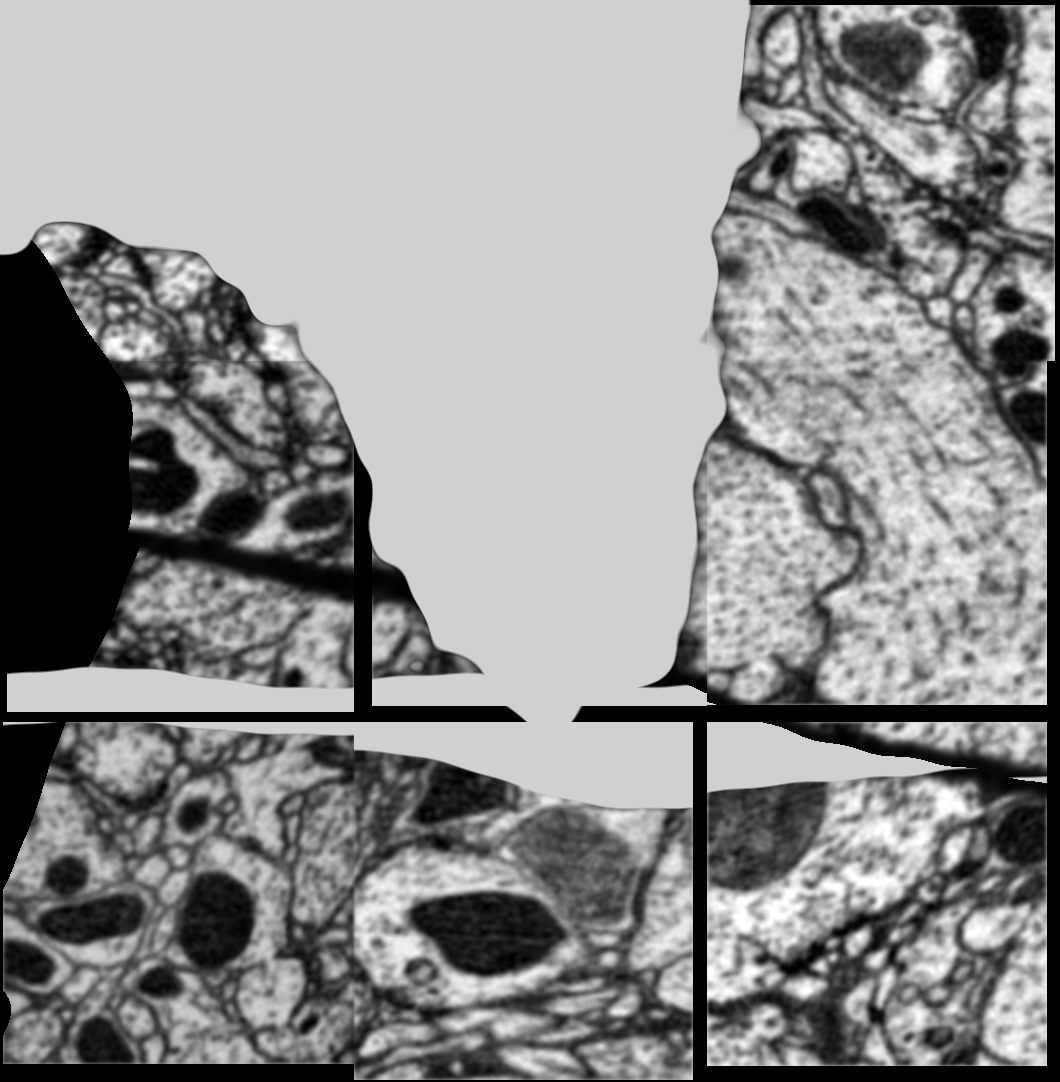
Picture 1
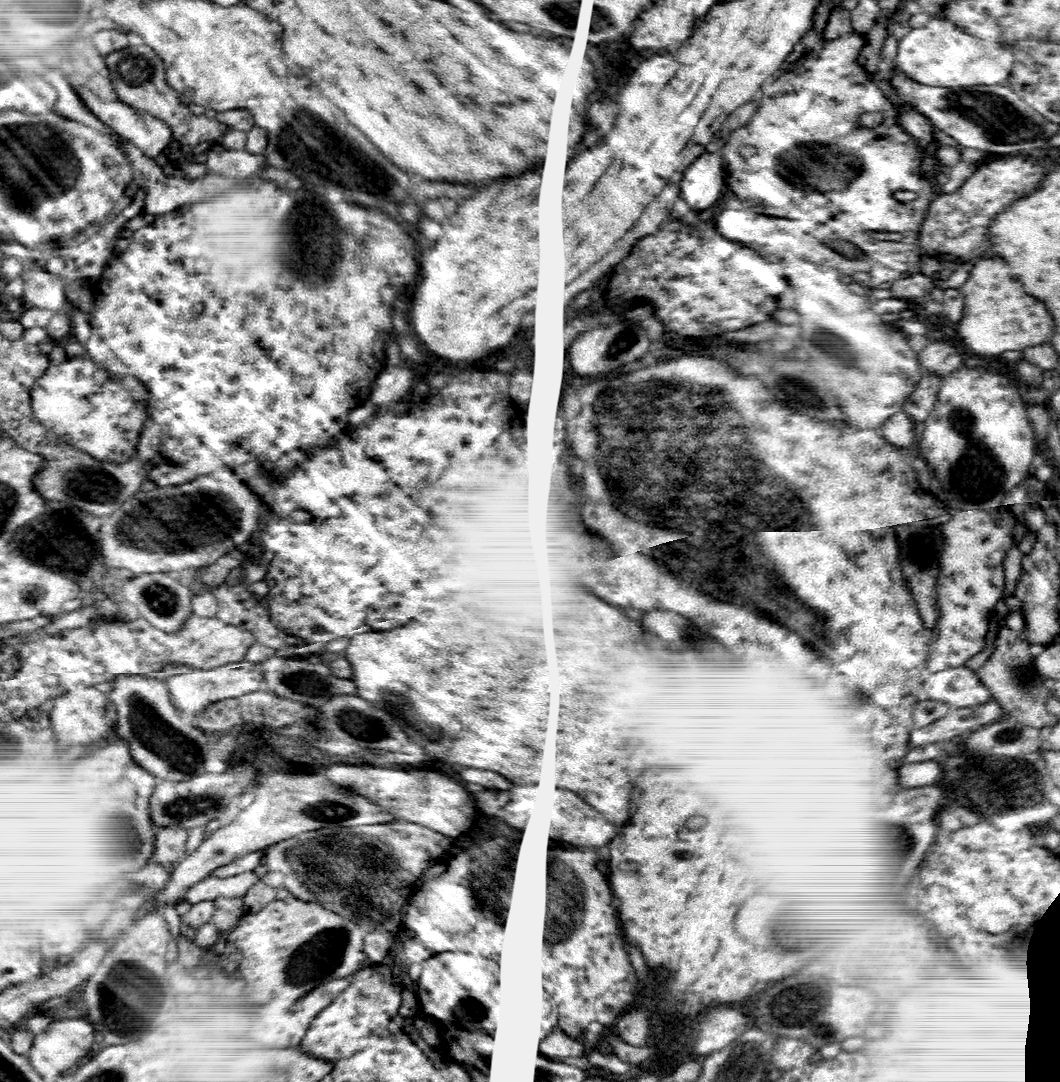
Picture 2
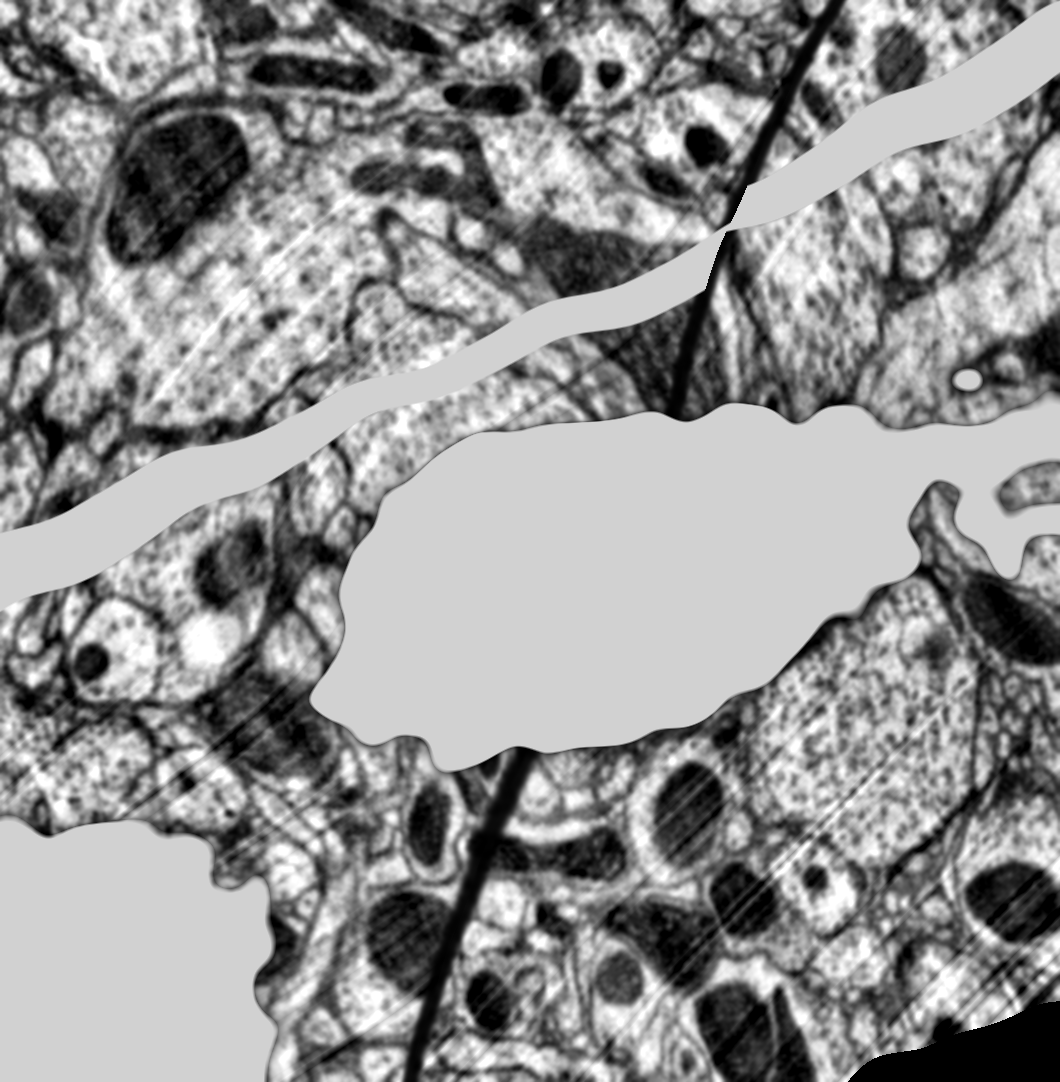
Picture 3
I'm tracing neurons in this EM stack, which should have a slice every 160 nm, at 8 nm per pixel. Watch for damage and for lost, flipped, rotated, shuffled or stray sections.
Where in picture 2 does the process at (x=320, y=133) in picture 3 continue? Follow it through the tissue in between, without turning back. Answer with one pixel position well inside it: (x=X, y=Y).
(x=959, y=719)

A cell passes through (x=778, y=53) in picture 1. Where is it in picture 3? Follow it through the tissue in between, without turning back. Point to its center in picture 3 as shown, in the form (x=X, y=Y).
(x=922, y=251)

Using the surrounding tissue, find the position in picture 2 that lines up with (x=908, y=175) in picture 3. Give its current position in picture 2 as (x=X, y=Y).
(x=775, y=187)

